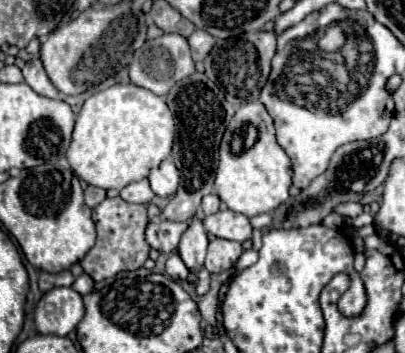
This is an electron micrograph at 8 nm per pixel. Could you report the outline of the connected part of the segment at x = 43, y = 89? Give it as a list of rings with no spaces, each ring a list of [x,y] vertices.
[[[32,56],[32,58],[26,62],[26,66],[24,66],[22,72],[24,72],[26,84],[28,84],[36,94],[46,96],[46,98],[58,98],[58,96],[60,96],[60,92],[54,88],[54,84],[52,84],[50,78],[46,76],[44,66],[42,66],[42,62],[40,62],[38,56]]]

